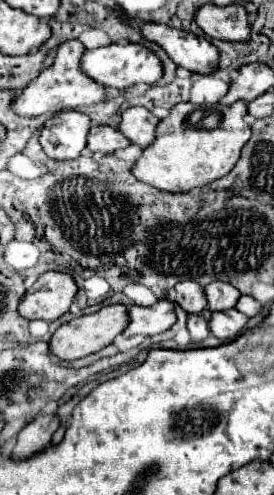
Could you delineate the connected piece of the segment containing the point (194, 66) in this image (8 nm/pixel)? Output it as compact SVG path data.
M122 16L122 20L128 26L140 30L144 38L158 44L176 66L182 66L196 74L212 74L216 70L220 52L204 36L194 36L190 32L170 28L166 24L142 22L130 16Z

